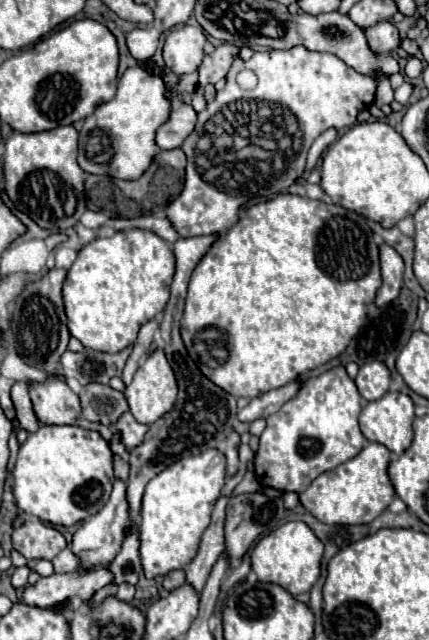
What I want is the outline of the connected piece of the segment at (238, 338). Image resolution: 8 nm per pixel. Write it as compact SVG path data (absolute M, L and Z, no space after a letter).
M282 193L276 199L270 199L270 201L244 209L238 223L224 237L214 241L210 251L196 265L192 279L190 279L190 287L188 287L184 317L180 321L182 339L190 353L190 359L200 367L200 371L206 377L210 377L210 381L214 381L214 385L218 385L220 389L224 389L226 393L236 395L236 397L246 397L246 399L260 397L262 393L266 393L270 389L278 389L278 387L294 381L298 375L306 373L310 369L316 369L316 367L328 363L330 359L338 357L346 349L350 339L364 325L368 305L374 301L380 285L382 285L382 279L380 279L380 265L378 265L378 245L374 243L374 235L362 215L358 215L350 209L344 209L340 205L334 205L334 203L324 203L324 201L314 201L308 197L292 195L292 193Z

